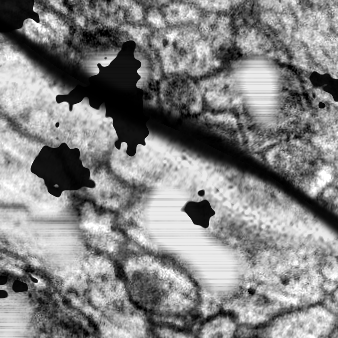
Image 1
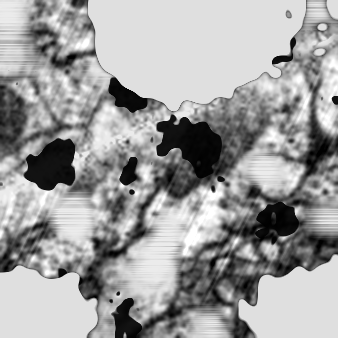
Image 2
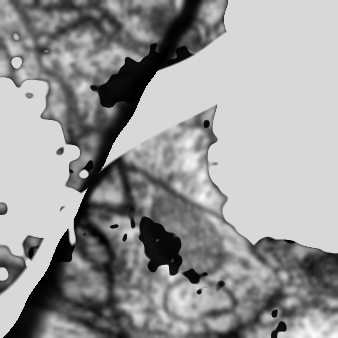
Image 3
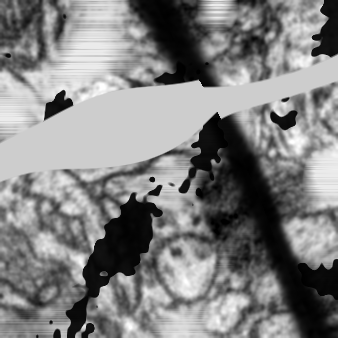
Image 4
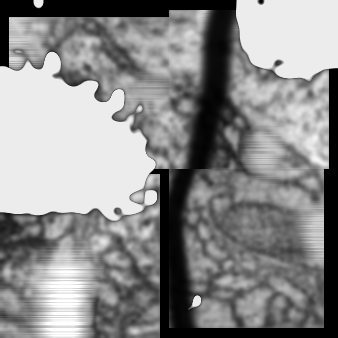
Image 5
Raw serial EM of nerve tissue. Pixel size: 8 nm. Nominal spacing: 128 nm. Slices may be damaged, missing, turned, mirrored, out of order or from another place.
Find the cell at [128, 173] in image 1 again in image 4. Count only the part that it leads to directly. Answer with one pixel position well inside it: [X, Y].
[91, 90]

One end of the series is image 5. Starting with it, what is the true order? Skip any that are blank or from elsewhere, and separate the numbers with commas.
5, 2, 4, 3, 1

